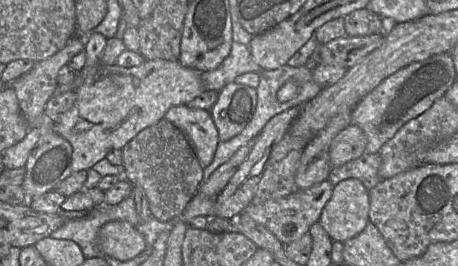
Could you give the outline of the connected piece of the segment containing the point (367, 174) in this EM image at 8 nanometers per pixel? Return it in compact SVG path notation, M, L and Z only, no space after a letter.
M364 152L355 160L331 168L327 180L335 186L343 180L356 178L363 183L367 190L371 190L382 181L379 175L380 165L381 156L379 153Z

